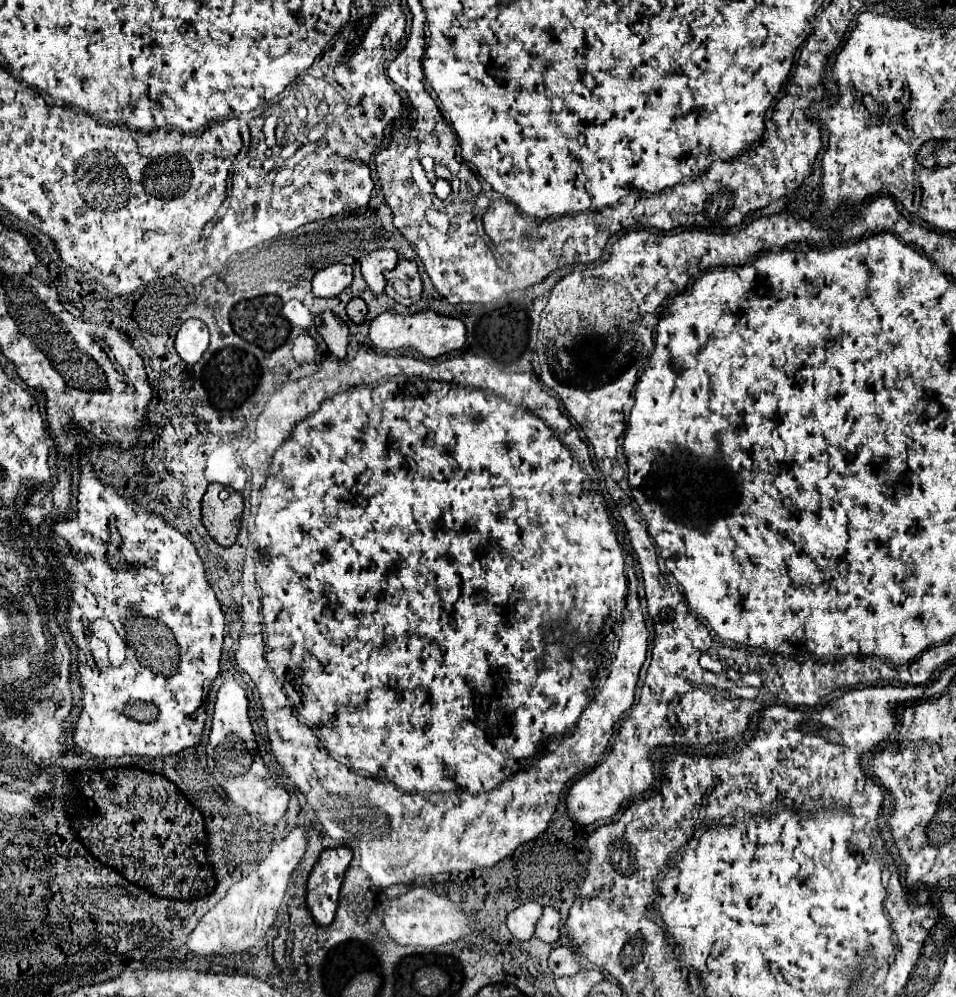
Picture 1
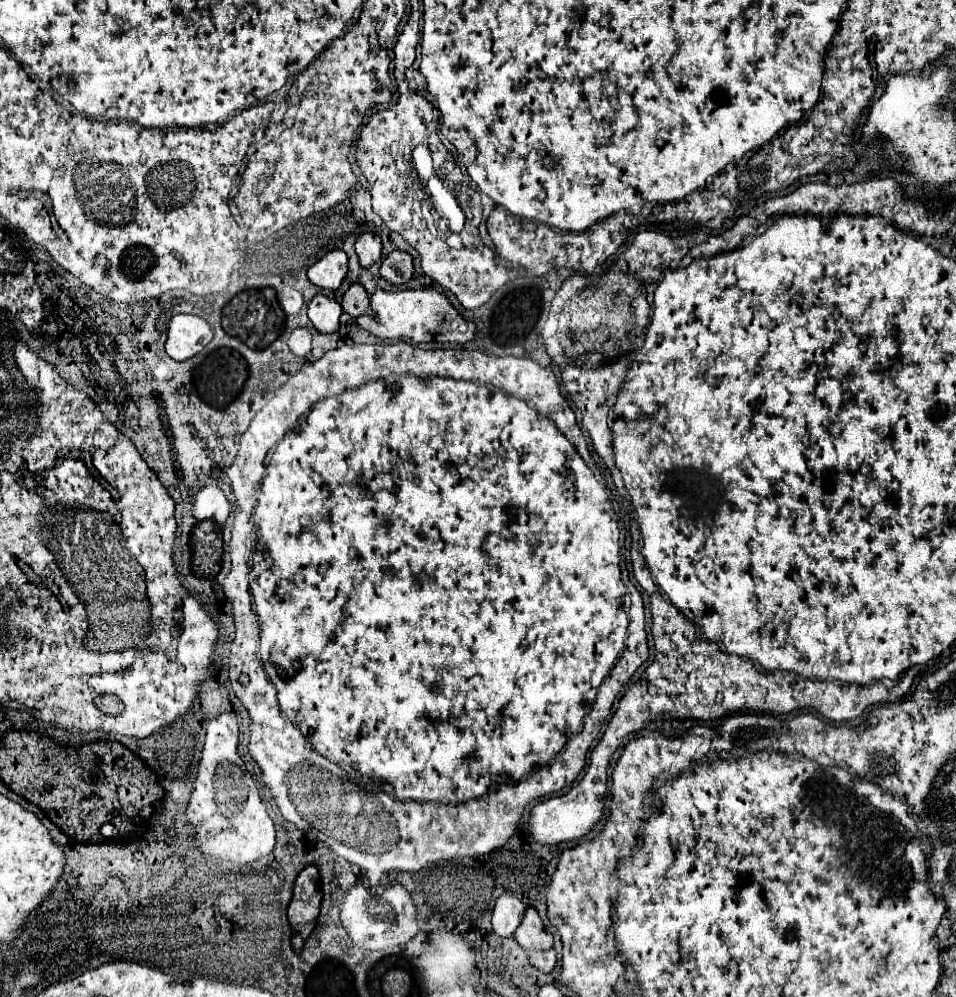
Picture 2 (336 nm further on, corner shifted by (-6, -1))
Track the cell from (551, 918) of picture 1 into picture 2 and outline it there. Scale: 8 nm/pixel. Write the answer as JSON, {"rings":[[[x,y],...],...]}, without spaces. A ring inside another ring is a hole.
{"rings":[[[532,906],[526,910],[526,918],[522,920],[522,926],[518,926],[514,938],[528,952],[552,948],[552,934],[546,930],[542,918],[538,916],[538,910]]]}

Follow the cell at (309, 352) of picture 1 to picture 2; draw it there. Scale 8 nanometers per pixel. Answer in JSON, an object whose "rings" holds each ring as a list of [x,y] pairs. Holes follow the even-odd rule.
{"rings":[[[296,328],[296,330],[290,334],[288,346],[290,346],[290,350],[292,350],[296,356],[300,356],[300,358],[308,356],[310,350],[312,350],[312,334],[310,334],[310,330],[306,330],[306,328]]]}

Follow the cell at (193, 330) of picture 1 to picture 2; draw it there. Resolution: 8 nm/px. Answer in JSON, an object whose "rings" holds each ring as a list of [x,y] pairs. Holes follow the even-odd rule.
{"rings":[[[176,314],[168,326],[166,352],[174,360],[190,360],[200,354],[212,340],[212,330],[208,322],[192,314]]]}

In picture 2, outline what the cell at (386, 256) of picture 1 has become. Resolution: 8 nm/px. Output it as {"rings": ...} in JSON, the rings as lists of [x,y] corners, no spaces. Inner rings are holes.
{"rings":[[[364,232],[358,242],[354,244],[356,248],[356,254],[360,258],[360,264],[364,268],[372,266],[374,262],[378,262],[382,258],[382,242],[380,242],[380,236],[376,234],[370,234],[370,232]]]}

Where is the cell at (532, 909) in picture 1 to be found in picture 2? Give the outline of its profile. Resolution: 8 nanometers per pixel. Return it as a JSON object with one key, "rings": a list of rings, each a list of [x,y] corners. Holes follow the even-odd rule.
{"rings":[[[502,894],[492,910],[492,928],[498,936],[510,938],[524,920],[526,906],[512,894]]]}

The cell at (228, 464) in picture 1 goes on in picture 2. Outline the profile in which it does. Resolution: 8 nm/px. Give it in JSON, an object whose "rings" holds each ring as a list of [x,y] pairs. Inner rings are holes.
{"rings":[[[208,484],[204,486],[198,496],[194,498],[194,518],[204,520],[204,518],[212,518],[218,524],[224,524],[226,518],[232,512],[232,504],[226,498],[224,490],[218,488],[216,484]]]}

